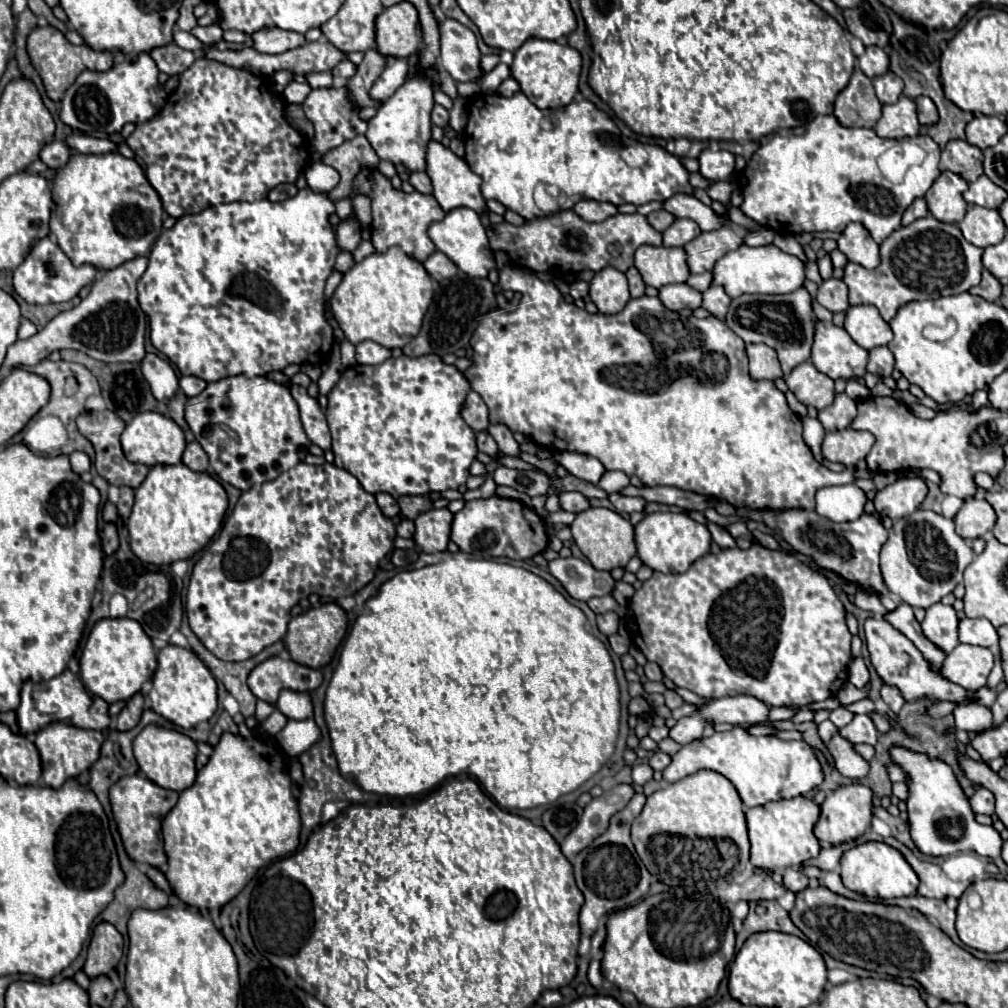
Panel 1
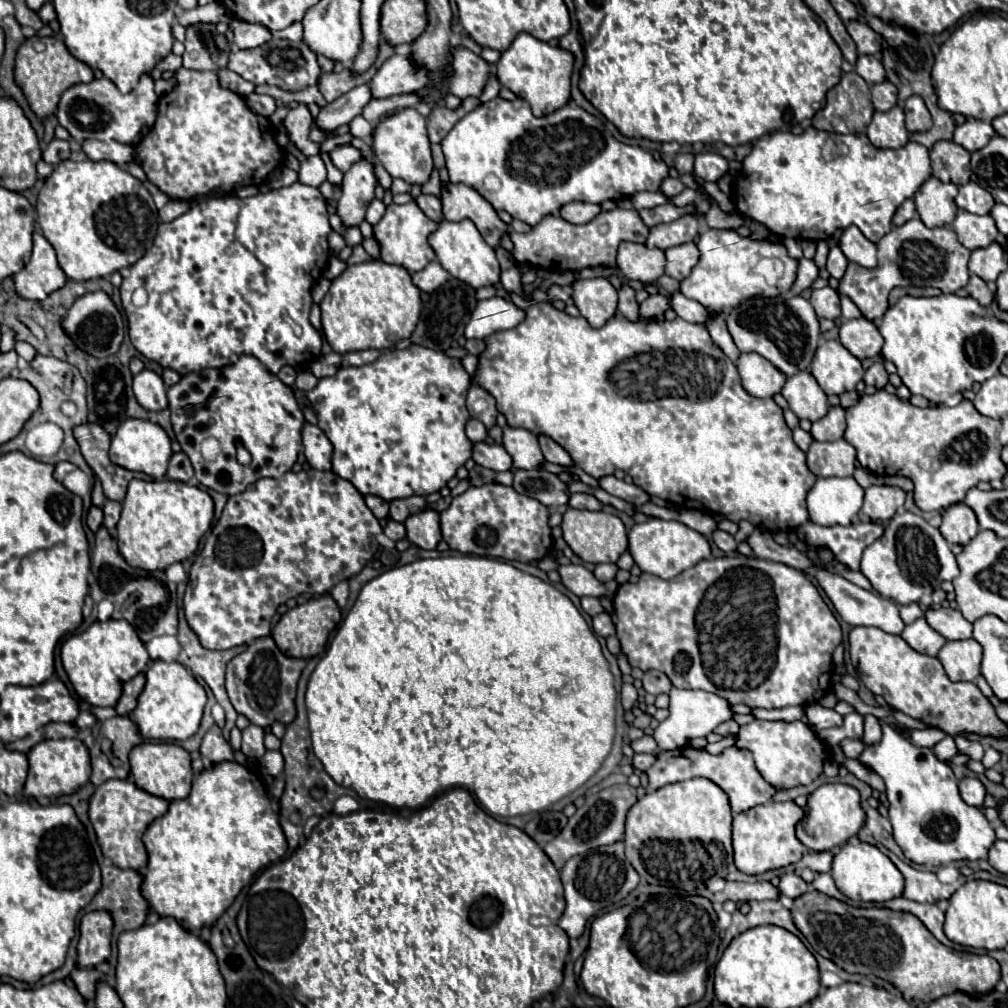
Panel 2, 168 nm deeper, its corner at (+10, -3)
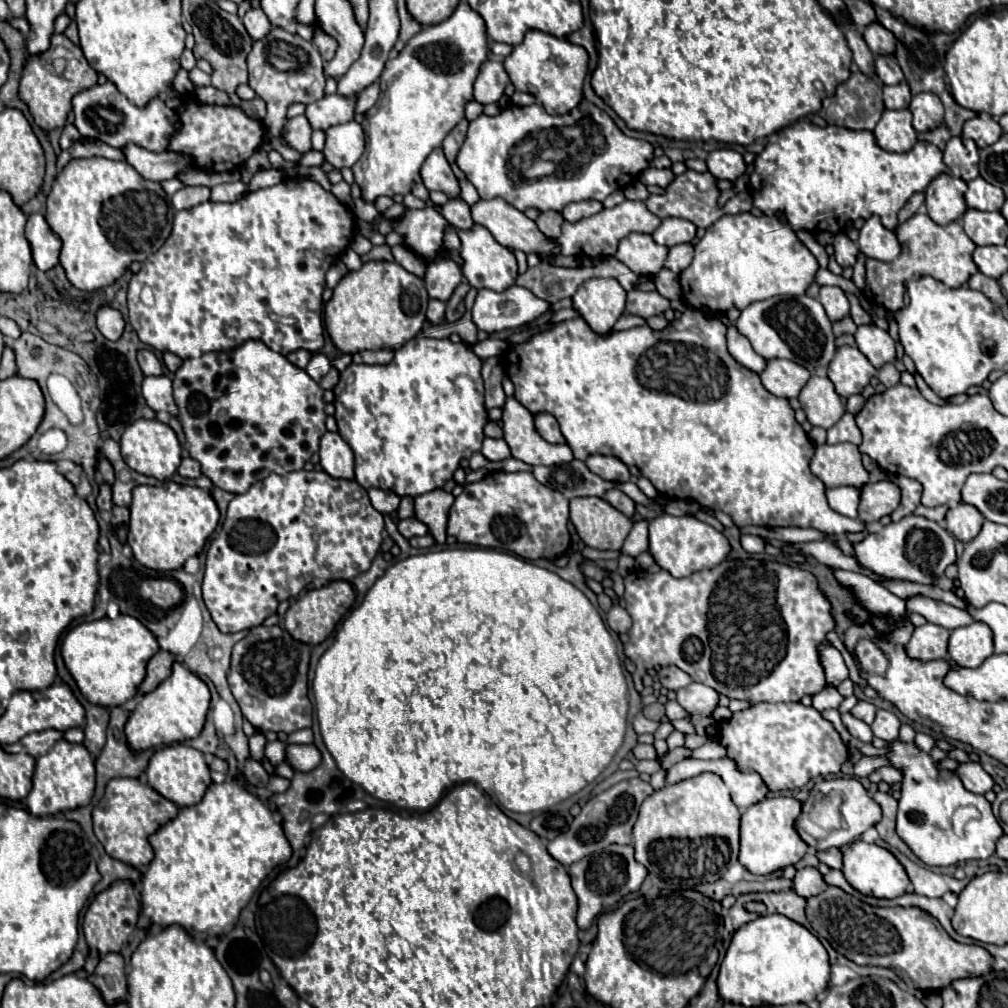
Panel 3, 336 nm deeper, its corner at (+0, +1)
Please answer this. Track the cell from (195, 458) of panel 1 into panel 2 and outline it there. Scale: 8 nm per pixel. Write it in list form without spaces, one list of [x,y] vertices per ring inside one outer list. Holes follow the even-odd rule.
[[[178,452],[170,458],[170,466],[168,466],[168,474],[166,474],[170,480],[176,480],[176,482],[192,482],[194,480],[194,470],[192,470],[192,464],[188,460],[188,456],[184,452]]]

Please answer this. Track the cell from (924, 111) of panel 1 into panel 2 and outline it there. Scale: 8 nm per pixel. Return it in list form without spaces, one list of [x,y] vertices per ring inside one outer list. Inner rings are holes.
[[[910,96],[906,100],[904,114],[906,114],[906,130],[908,132],[924,132],[932,126],[930,112],[920,96]]]

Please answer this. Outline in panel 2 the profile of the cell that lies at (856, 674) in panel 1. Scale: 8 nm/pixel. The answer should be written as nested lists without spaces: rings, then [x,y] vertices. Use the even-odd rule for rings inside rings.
[[[882,722],[882,742],[866,746],[860,762],[882,776],[888,796],[888,818],[896,844],[916,864],[938,866],[956,860],[986,860],[996,836],[980,808],[968,806],[960,794],[952,768],[940,762],[930,748],[916,748],[894,728]]]

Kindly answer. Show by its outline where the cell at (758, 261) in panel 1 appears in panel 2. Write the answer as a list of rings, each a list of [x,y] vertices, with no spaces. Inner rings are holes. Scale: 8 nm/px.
[[[706,230],[698,240],[700,260],[690,276],[680,282],[686,298],[700,302],[708,310],[730,312],[742,300],[752,296],[778,296],[792,288],[796,280],[798,260],[790,258],[784,244],[770,240],[744,238],[736,230]]]

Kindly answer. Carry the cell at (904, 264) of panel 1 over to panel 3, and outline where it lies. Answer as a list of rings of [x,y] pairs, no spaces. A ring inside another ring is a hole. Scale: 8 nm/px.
[[[918,212],[898,226],[896,238],[902,244],[902,252],[896,262],[870,262],[870,258],[866,258],[864,296],[878,306],[884,306],[888,312],[896,312],[904,306],[904,282],[916,274],[928,274],[950,288],[960,288],[972,274],[978,272],[978,266],[972,260],[976,244],[966,236],[960,222],[940,226],[932,218],[928,218],[928,214]]]

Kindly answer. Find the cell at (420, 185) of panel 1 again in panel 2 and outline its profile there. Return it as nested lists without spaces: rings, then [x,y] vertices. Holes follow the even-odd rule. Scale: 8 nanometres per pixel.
[[[422,194],[416,202],[418,202],[418,206],[422,208],[422,212],[424,212],[430,220],[434,220],[436,224],[440,224],[440,222],[444,220],[440,198],[436,198],[436,196],[424,196],[424,194]]]

